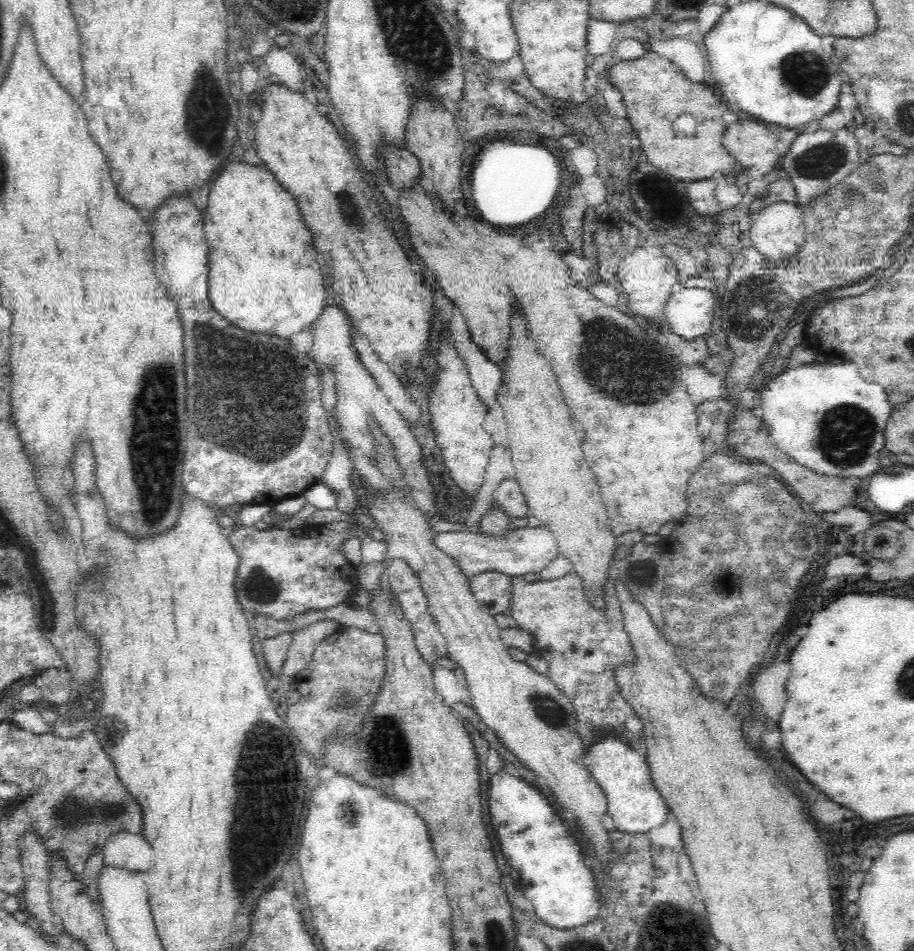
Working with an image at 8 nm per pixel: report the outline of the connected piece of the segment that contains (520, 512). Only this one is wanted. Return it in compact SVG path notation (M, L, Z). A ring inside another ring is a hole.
M508 477L499 482L491 502L498 503L512 518L528 518L530 515L524 493L515 477Z

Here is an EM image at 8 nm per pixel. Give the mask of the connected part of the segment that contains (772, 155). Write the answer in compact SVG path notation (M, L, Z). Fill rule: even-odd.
M740 120L738 124L728 126L722 144L740 162L745 173L762 176L774 172L778 166L778 139L777 134L772 134L762 124Z

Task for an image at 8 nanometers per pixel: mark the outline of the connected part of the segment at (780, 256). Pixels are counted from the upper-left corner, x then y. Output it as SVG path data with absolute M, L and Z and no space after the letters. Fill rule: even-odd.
M775 202L754 214L750 226L750 240L752 246L766 256L767 262L776 267L788 256L796 254L797 248L801 247L805 239L805 224L801 217L801 207L797 203Z

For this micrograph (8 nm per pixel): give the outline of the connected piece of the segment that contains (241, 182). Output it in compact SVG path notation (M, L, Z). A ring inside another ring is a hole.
M228 160L220 172L214 176L214 180L212 180L203 223L205 243L209 250L209 299L214 309L224 315L227 320L230 320L233 323L233 327L244 328L245 330L250 330L250 332L252 330L260 330L260 333L270 333L288 339L289 336L300 332L302 328L309 325L312 326L320 314L324 312L324 308L327 306L326 298L328 292L326 292L326 286L324 286L324 276L317 259L317 248L313 243L313 235L304 220L302 220L302 216L300 216L300 210L298 210L298 204L296 204L294 196L288 194L282 188L282 184L276 180L272 171L268 170L262 162L250 164L246 161L231 162Z

